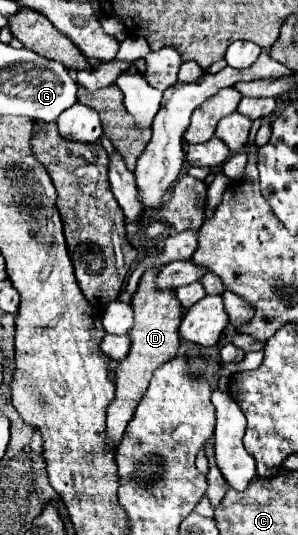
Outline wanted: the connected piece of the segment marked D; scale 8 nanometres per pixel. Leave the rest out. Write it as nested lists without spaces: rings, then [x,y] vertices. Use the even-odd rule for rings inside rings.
[[[149,268],[141,276],[139,288],[133,294],[133,310],[135,310],[135,328],[129,332],[131,338],[131,352],[129,356],[117,364],[115,370],[115,382],[117,382],[117,398],[107,410],[107,436],[117,446],[129,420],[135,414],[137,404],[141,402],[145,390],[149,388],[153,370],[161,364],[169,362],[177,356],[179,350],[179,324],[183,320],[183,308],[175,296],[175,290],[161,290],[155,286],[159,268]]]

